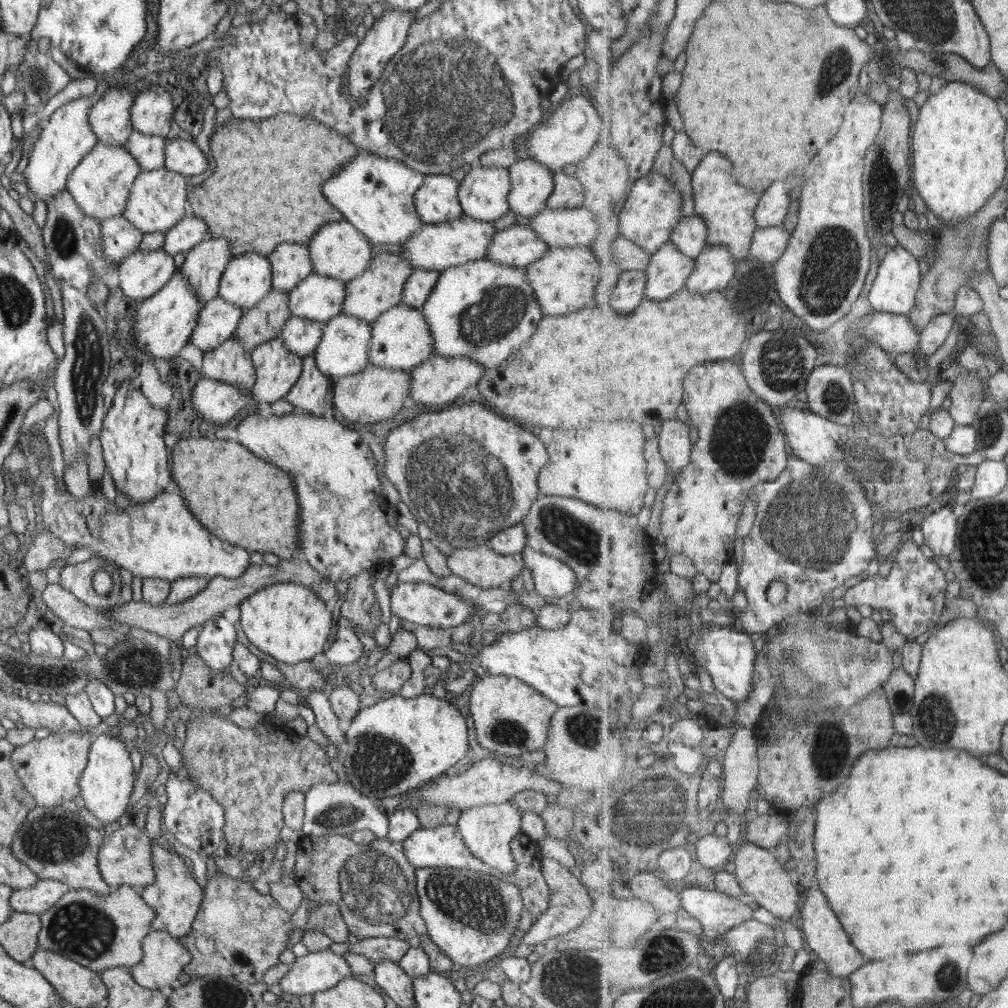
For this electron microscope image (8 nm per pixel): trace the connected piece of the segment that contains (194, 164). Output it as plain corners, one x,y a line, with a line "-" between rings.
180,139
168,140
166,147
164,168
187,178
206,172
209,167
208,157
194,141

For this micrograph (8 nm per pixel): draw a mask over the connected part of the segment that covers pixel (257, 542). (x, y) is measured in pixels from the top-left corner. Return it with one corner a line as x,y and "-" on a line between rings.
188,438
178,441
170,450
171,478
182,490
180,494
188,510
210,534
248,552
272,553
282,561
300,556
297,550
300,539
298,502
294,498
294,480
290,480
288,472
270,466
234,441

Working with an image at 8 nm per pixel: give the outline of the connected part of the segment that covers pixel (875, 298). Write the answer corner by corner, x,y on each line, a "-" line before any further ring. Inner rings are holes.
898,244
895,248
889,248
868,298
878,310
911,315
918,306
919,293
924,280
924,270
919,256
908,250
906,246

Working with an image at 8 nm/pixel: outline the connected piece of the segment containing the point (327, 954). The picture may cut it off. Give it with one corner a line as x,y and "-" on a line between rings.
326,949
298,957
279,985
284,993
311,997
350,976
354,975
345,957

